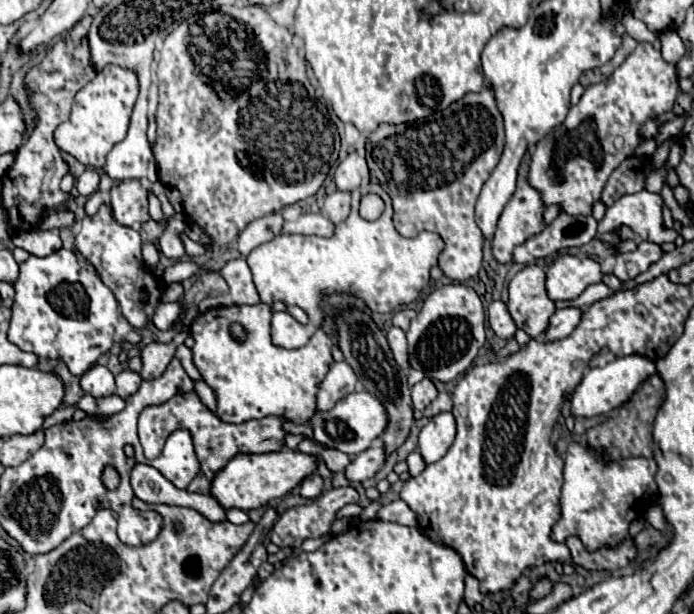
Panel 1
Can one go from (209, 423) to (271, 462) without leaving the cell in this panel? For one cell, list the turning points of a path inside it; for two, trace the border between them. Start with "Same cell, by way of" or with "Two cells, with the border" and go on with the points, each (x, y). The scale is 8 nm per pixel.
Two cells, with the border (209, 494), (211, 481), (213, 481), (215, 473), (223, 469), (233, 457), (240, 454), (281, 452), (286, 449)

